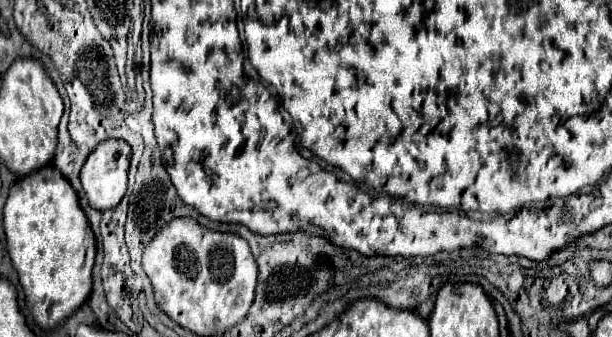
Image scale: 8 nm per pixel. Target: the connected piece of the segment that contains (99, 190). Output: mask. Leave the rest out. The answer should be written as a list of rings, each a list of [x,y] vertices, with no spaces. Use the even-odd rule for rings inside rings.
[[[109,138],[105,142],[101,142],[85,160],[83,168],[81,168],[81,184],[83,190],[89,198],[89,204],[97,210],[107,210],[113,208],[121,202],[121,198],[125,196],[127,190],[127,170],[129,170],[129,154],[131,148],[125,140],[115,140]]]

